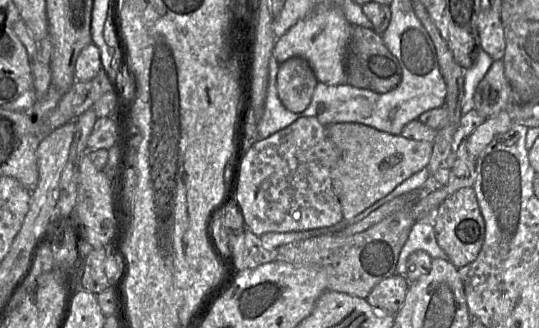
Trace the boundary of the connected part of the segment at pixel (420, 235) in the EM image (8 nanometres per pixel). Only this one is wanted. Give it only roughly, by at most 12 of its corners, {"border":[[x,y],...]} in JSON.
{"border":[[417,220],[412,226],[396,266],[405,275],[407,260],[417,250],[449,260],[437,242],[434,227]]}

